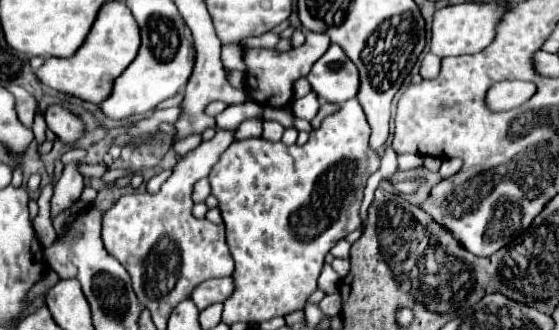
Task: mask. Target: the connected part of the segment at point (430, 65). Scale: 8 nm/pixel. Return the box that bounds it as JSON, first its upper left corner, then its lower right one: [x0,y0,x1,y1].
[420,53,442,79]

